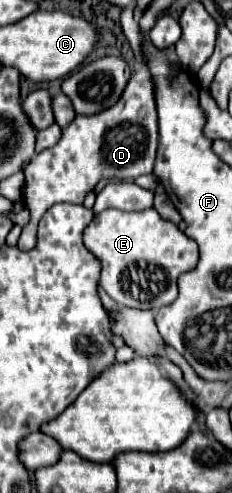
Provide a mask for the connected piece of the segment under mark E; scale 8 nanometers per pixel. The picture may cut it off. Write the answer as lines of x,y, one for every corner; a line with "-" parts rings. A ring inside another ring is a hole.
153,207
133,213
105,209
87,225
83,241
103,265
101,287
107,295
123,307
147,309
153,313
177,299
177,277
195,269
199,261
197,243
171,221
163,221

